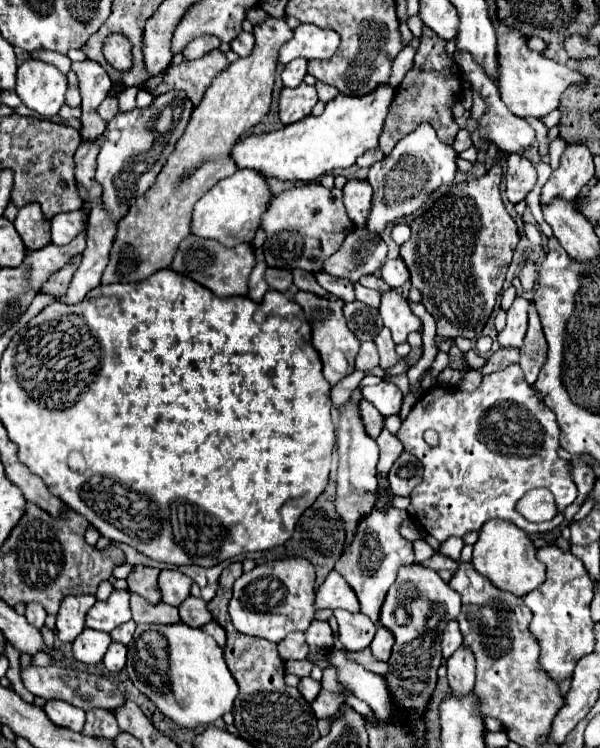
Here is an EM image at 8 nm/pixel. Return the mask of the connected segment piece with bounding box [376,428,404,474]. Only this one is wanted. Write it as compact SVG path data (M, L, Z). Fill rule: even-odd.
M386 428L380 432L380 436L376 438L376 442L378 442L378 446L380 446L380 460L378 460L376 470L382 472L382 474L388 474L388 470L390 470L392 464L394 464L394 460L402 454L404 448L402 448L400 440L398 440L392 432L388 432Z

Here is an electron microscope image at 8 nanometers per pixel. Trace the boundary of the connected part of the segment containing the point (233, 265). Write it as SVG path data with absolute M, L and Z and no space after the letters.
M190 234L188 238L182 240L170 268L178 274L192 278L200 286L206 286L216 296L244 296L248 290L248 276L250 276L254 264L256 264L256 260L254 260L254 250L250 244L224 248L222 244L218 244L214 240L204 240L204 238Z

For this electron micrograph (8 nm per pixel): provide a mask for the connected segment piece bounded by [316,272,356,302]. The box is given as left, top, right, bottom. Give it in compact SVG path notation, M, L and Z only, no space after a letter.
M318 272L316 278L318 278L320 286L322 286L330 296L336 296L336 298L340 298L340 300L344 300L344 302L356 300L356 298L354 298L354 284L352 284L352 282L348 282L348 280L344 280L344 278L332 278L332 276L326 274L326 272Z

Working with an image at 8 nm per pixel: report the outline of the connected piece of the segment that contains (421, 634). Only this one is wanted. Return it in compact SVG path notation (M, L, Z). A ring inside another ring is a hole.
M422 564L402 566L398 570L398 578L386 594L380 622L396 636L392 656L390 656L390 672L384 674L388 682L388 690L392 690L392 698L404 706L404 710L420 710L420 718L426 718L430 698L434 694L438 682L438 666L442 662L440 638L448 620L454 620L460 614L460 594L452 590L434 570ZM404 610L408 616L408 624L398 624L396 612Z

